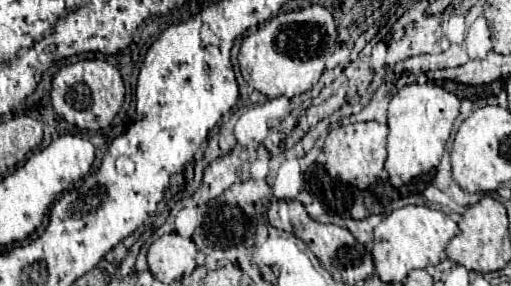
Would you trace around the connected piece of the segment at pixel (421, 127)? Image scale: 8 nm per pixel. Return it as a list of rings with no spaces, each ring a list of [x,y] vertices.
[[[409,84],[403,86],[389,102],[387,110],[387,160],[385,170],[389,172],[389,182],[399,188],[409,180],[435,168],[445,152],[453,120],[459,116],[459,98],[445,92],[441,86],[433,84]]]

